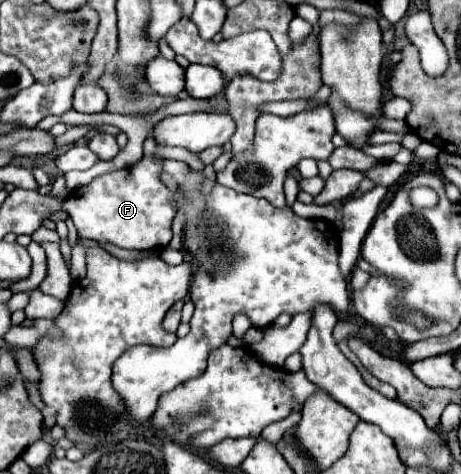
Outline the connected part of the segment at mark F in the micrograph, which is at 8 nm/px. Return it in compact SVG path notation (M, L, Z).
M143 157L135 165L105 173L89 185L71 191L69 197L61 201L61 209L71 215L79 237L111 241L123 249L159 251L167 247L173 237L171 223L175 217L175 209L169 203L173 193L161 183L161 171L163 167L157 157Z

